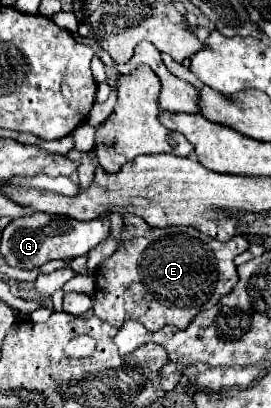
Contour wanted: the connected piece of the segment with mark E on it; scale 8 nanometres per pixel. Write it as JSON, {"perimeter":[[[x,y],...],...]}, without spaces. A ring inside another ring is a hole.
{"perimeter":[[[138,215],[124,217],[124,245],[104,261],[104,265],[96,271],[96,293],[94,293],[94,315],[112,327],[120,327],[128,319],[140,321],[146,329],[156,331],[164,325],[188,325],[204,307],[216,305],[224,295],[228,295],[238,283],[238,273],[234,265],[234,257],[248,249],[248,239],[242,235],[232,237],[222,243],[200,233],[196,227],[166,227],[156,229],[148,227],[144,219]]]}

